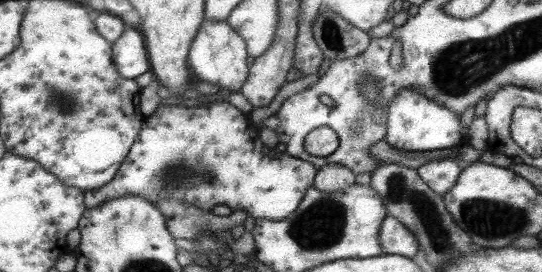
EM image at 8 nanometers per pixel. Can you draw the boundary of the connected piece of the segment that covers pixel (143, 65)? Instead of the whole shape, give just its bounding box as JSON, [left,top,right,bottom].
[112,28,150,80]

